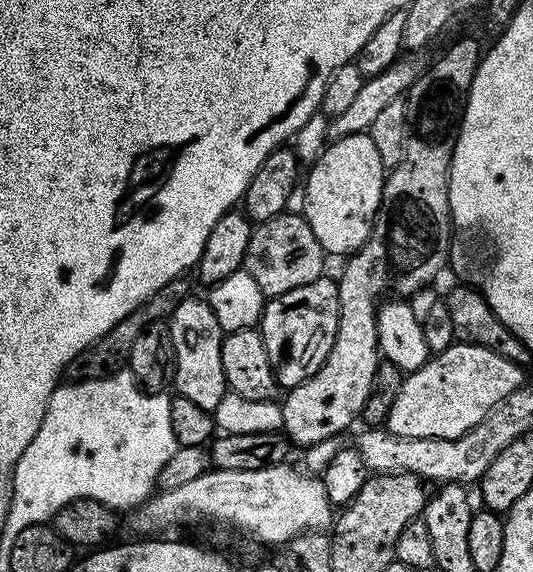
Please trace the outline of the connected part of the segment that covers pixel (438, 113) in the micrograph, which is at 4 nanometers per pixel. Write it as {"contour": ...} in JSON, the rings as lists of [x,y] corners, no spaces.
{"contour":[[[463,38],[455,43],[429,71],[422,73],[409,87],[405,98],[407,124],[409,125],[409,143],[403,160],[388,171],[381,197],[381,206],[373,222],[373,231],[369,239],[348,259],[349,262],[336,279],[339,288],[339,328],[335,344],[327,360],[303,384],[292,387],[280,403],[283,412],[283,433],[294,447],[308,448],[328,438],[337,438],[354,421],[361,417],[363,404],[371,396],[375,380],[379,351],[377,348],[377,308],[378,300],[384,299],[390,290],[393,296],[412,296],[426,289],[429,282],[441,269],[446,269],[449,260],[451,241],[451,219],[449,217],[449,169],[453,163],[453,145],[457,143],[457,134],[461,131],[461,117],[465,115],[465,102],[469,98],[469,89],[477,71],[477,65],[483,57],[483,46],[473,38]]]}

